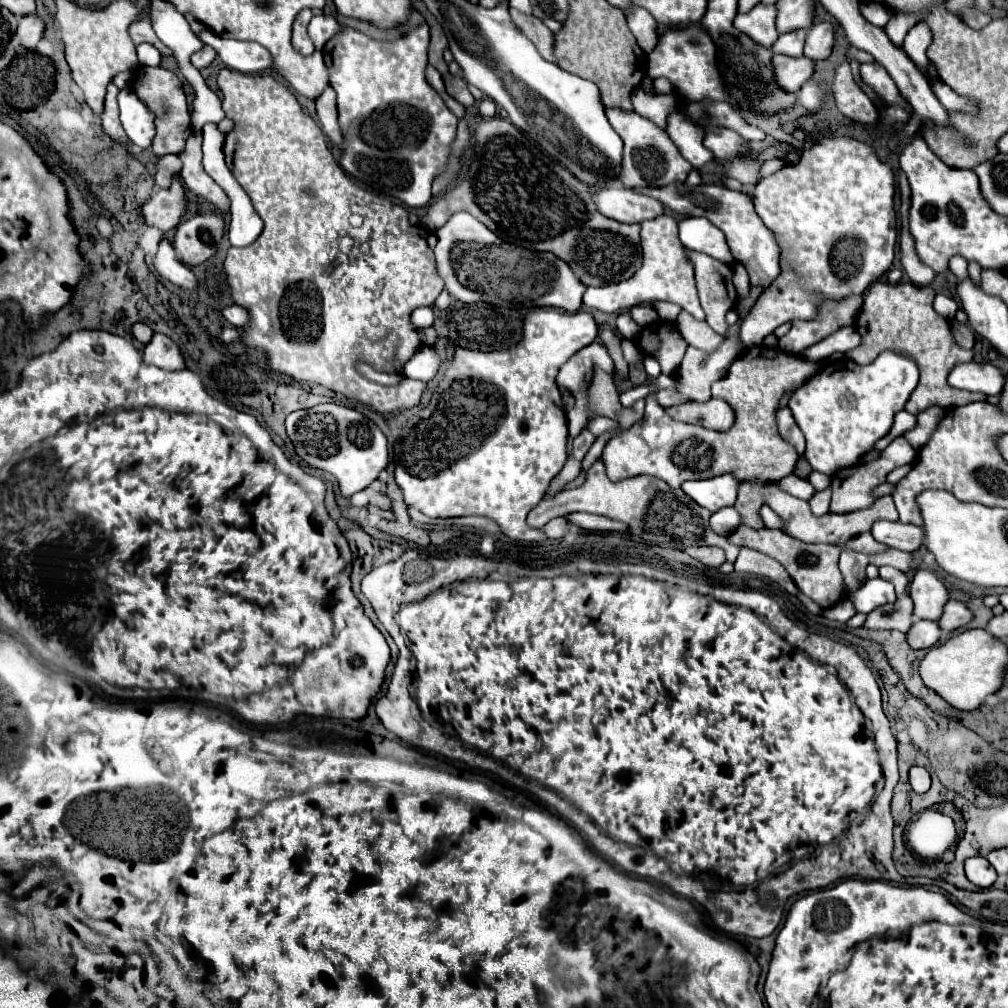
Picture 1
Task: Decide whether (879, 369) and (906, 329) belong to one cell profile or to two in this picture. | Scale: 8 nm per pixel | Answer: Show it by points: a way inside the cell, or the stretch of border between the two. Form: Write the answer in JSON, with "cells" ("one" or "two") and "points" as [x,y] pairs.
{"cells":"two","points":[[872,362],[885,351],[909,356],[916,362],[919,368],[919,382],[917,388],[912,392],[910,399],[906,402],[905,409]]}

